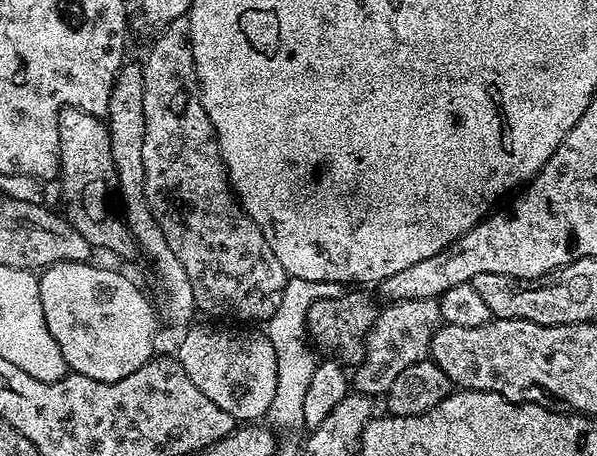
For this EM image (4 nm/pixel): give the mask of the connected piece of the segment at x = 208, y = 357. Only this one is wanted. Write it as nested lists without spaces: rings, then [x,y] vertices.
[[[199,323],[189,326],[183,333],[185,333],[178,350],[176,350],[176,356],[180,361],[181,365],[184,367],[184,371],[187,372],[188,377],[192,379],[192,383],[196,384],[196,387],[200,391],[204,392],[204,395],[208,396],[208,399],[211,399],[212,402],[216,403],[221,410],[228,412],[232,415],[236,421],[241,421],[248,423],[251,421],[259,420],[265,416],[265,413],[268,407],[271,406],[272,398],[275,395],[276,391],[276,355],[275,348],[272,347],[272,343],[267,339],[266,335],[263,332],[256,331],[246,331],[244,327],[230,327],[234,329],[226,329],[224,327],[212,327],[210,325],[198,325]]]

